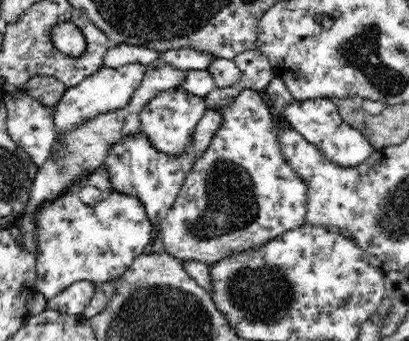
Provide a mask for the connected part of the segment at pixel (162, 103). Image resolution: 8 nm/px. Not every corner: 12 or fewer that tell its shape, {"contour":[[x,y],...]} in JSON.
{"contour":[[175,88],[157,93],[138,116],[163,153],[188,147],[203,97]]}

